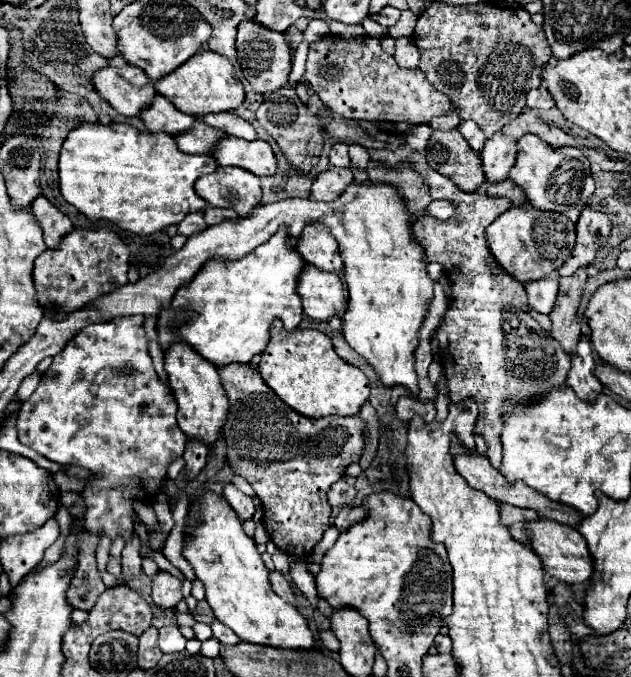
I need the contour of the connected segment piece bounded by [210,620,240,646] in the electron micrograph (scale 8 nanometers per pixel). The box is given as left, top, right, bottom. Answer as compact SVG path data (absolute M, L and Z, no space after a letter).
M214 620L210 626L212 626L212 636L214 636L216 640L220 640L220 644L224 644L224 646L234 646L234 644L240 642L240 638L238 638L228 626L224 626L222 622Z

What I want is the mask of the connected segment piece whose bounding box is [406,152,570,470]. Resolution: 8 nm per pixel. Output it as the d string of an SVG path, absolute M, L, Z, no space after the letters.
M412 152L406 162L414 166L414 172L422 174L434 200L448 200L456 208L448 220L434 220L428 216L418 218L412 238L424 248L426 262L438 262L444 266L446 278L452 284L452 302L444 314L440 332L436 332L446 386L452 392L450 400L476 400L480 410L476 432L488 444L488 458L492 466L500 470L500 428L504 428L504 404L518 394L524 396L524 400L538 400L552 388L562 388L570 370L570 356L560 348L550 332L540 328L528 314L524 284L506 274L486 246L486 228L502 212L506 212L506 208L510 208L510 202L504 198L458 190L448 178L432 170L420 152Z

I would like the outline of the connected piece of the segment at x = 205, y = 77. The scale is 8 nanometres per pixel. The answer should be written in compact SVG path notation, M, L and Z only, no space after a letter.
M202 50L188 64L182 64L172 76L164 76L154 84L156 92L166 96L180 112L190 116L204 116L210 112L236 110L244 102L244 88L234 78L234 68L226 56L214 54L212 50Z

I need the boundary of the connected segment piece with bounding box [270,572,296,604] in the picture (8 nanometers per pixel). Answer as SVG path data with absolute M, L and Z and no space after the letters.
M270 572L270 586L272 586L272 590L274 590L280 598L284 598L288 604L296 604L296 596L294 596L294 592L292 592L286 576L282 576L280 572Z

